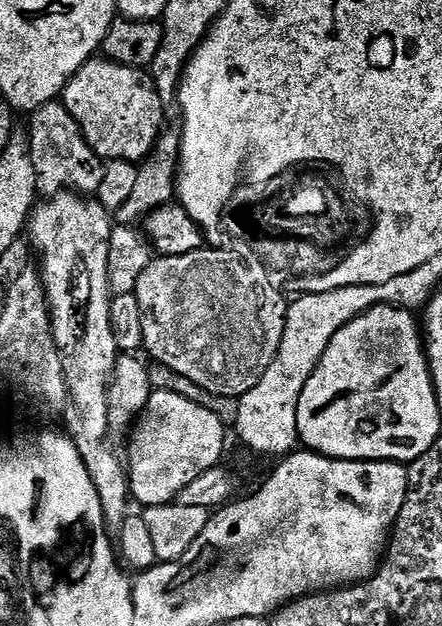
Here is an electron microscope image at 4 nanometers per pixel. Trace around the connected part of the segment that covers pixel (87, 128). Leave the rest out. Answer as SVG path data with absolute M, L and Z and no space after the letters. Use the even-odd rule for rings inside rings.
M92 59L80 66L64 87L61 102L72 113L84 139L100 159L142 162L142 157L150 153L163 129L164 94L159 93L154 79L134 64L119 65L110 59L99 60Z

